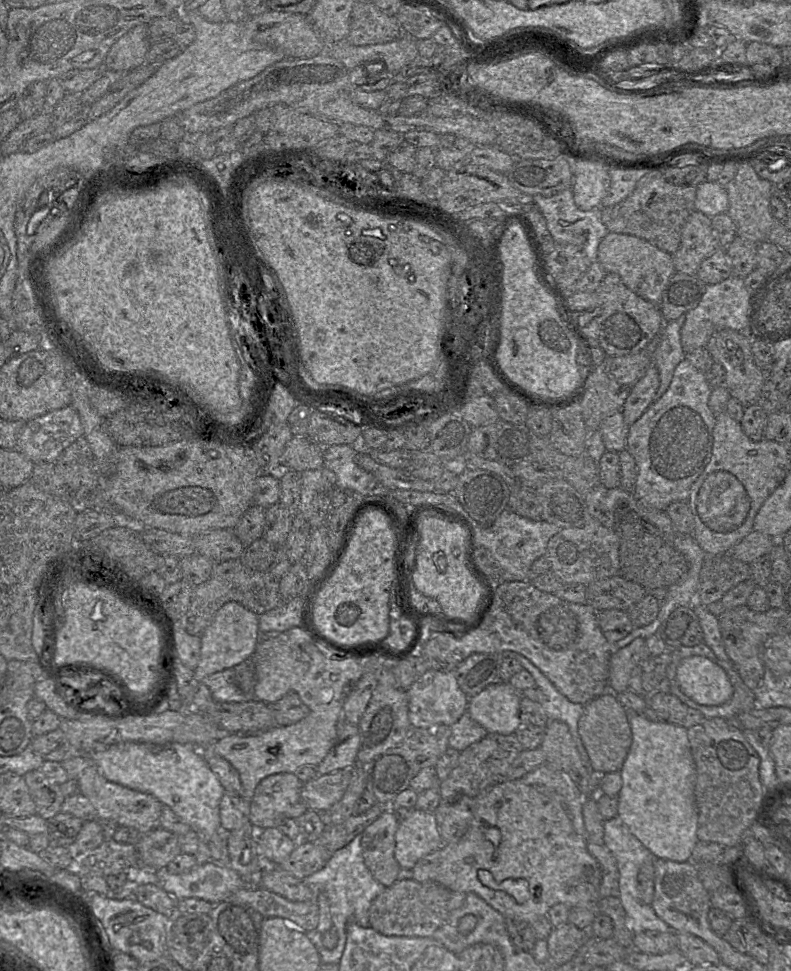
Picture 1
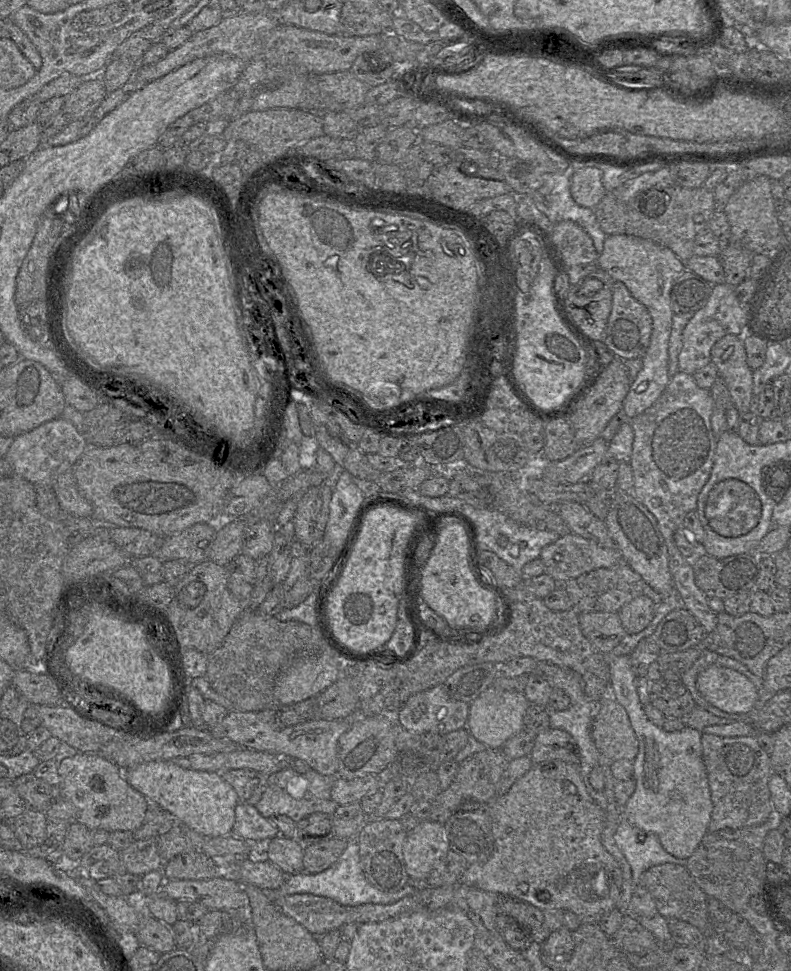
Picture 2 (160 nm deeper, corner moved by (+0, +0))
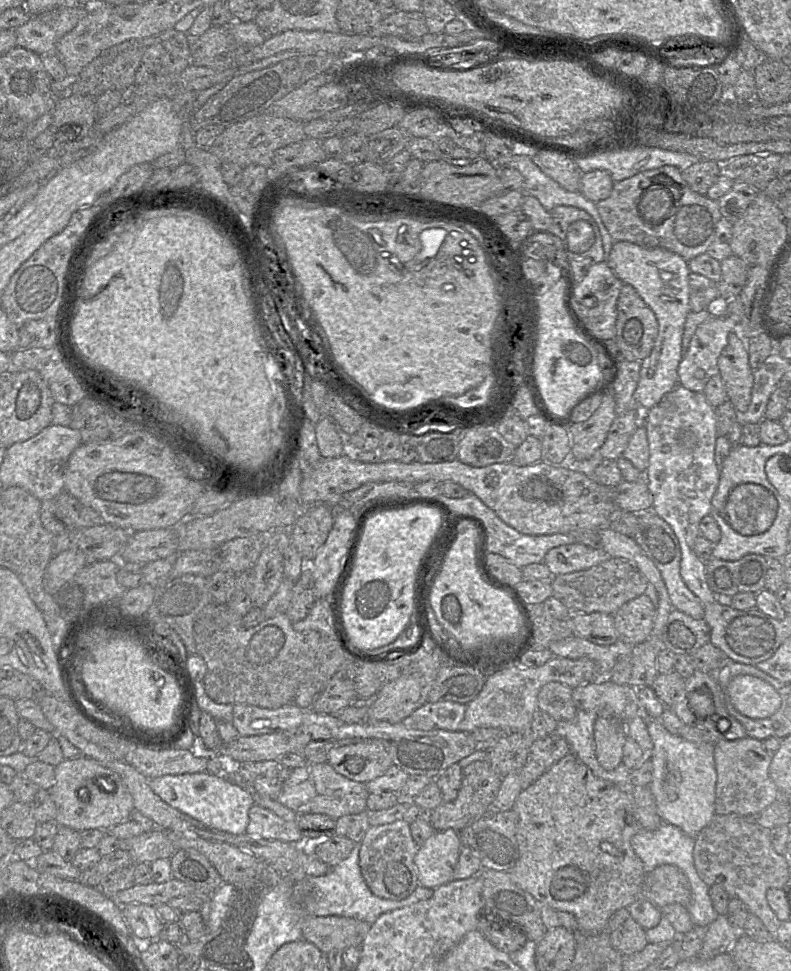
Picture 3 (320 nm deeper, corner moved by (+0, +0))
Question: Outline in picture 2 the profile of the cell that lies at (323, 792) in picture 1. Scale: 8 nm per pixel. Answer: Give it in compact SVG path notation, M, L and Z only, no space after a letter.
M374 774L352 779L335 776L331 797L338 805L347 805L360 802L364 796L379 789L381 789L380 778Z

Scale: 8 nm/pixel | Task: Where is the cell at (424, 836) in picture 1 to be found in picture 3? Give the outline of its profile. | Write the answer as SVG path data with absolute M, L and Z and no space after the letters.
M454 829L434 831L419 846L414 858L420 885L435 889L455 880L454 870L461 847L459 831Z

